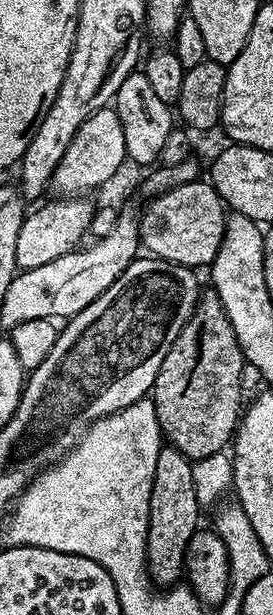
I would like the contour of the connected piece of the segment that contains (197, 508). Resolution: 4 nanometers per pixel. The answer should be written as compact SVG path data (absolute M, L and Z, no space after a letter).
M167 444L161 445L158 464L154 464L154 484L150 488L150 516L146 532L146 560L148 576L160 588L171 588L185 577L192 537L201 529L202 507L194 488L192 465L191 458Z

